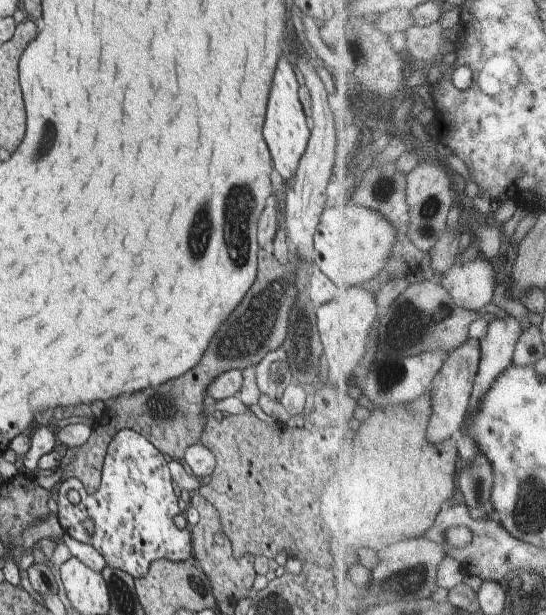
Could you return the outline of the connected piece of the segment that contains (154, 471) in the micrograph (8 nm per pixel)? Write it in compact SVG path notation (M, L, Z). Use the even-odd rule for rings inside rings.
M120 428L108 446L98 491L89 493L76 478L58 484L57 517L62 529L77 541L87 541L82 521L91 518L95 523L95 532L90 538L90 544L104 557L107 567L122 570L135 580L146 576L150 564L156 560L192 560L191 534L186 528L179 530L174 524L174 516L180 514L179 499L174 494L168 464L166 458L142 434L133 429ZM70 490L76 491L80 496L81 500L77 504L67 498Z

